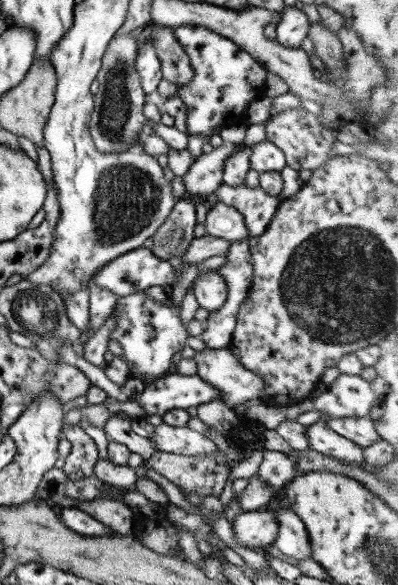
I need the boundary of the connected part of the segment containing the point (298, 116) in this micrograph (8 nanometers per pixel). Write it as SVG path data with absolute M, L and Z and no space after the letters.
M293 108L280 111L267 119L265 124L267 140L279 147L286 157L286 166L296 171L315 170L324 167L334 157L332 147L336 142L334 133L325 127L315 114L305 108Z

